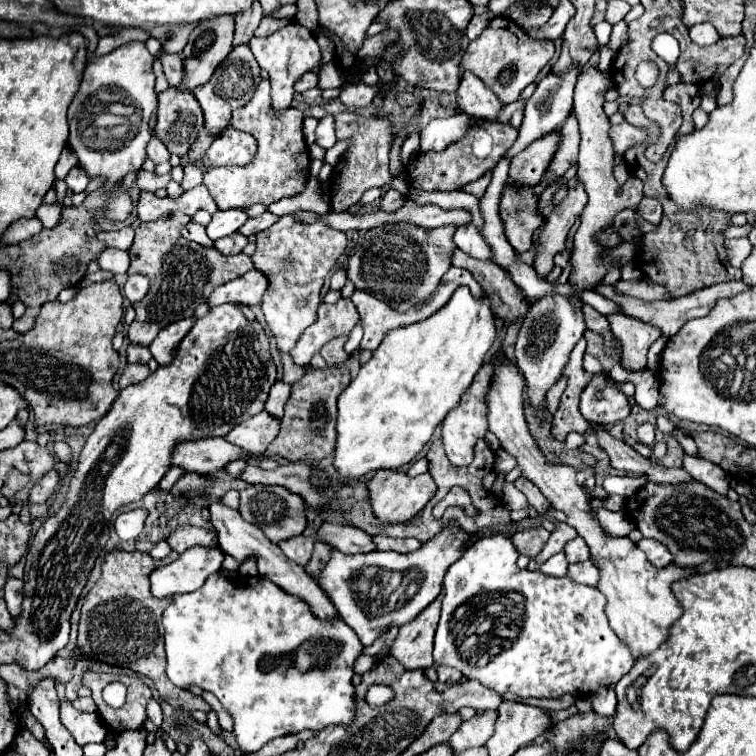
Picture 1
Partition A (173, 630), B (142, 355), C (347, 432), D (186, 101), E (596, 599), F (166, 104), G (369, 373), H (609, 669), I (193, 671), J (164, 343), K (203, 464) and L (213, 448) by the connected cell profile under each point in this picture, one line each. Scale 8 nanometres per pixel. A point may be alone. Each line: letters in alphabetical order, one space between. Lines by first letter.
A I
B
C G
D F
E H
J
K L

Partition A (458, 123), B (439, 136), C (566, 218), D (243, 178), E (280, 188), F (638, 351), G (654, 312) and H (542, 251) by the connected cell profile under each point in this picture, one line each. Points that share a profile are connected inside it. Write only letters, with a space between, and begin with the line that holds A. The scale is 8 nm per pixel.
A B
C H
D E
F
G

